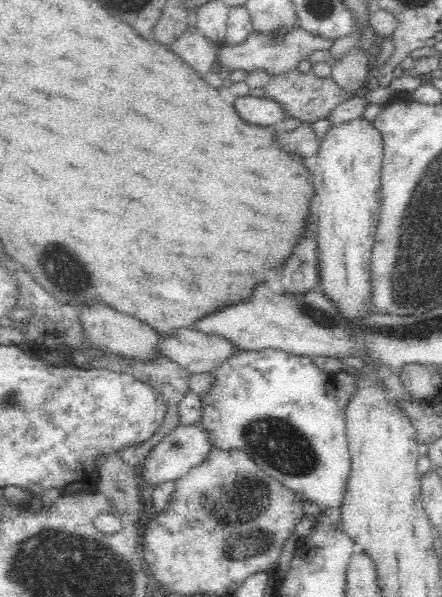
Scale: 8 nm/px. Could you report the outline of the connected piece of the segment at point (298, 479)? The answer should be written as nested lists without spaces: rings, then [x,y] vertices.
[[[261,350],[261,351],[244,351],[240,353],[234,360],[231,360],[224,367],[220,367],[218,371],[213,372],[216,375],[214,387],[210,389],[210,393],[203,397],[204,400],[204,415],[200,422],[204,422],[212,434],[216,436],[216,447],[218,448],[236,448],[246,451],[264,470],[264,472],[279,479],[284,485],[290,489],[303,495],[304,499],[310,503],[316,503],[321,507],[322,512],[330,507],[340,507],[344,503],[344,495],[348,485],[348,479],[352,469],[352,459],[346,433],[345,414],[342,413],[335,402],[336,395],[334,394],[334,379],[333,373],[322,371],[318,367],[314,367],[310,363],[310,359],[304,356],[296,356],[288,354],[281,350]]]

